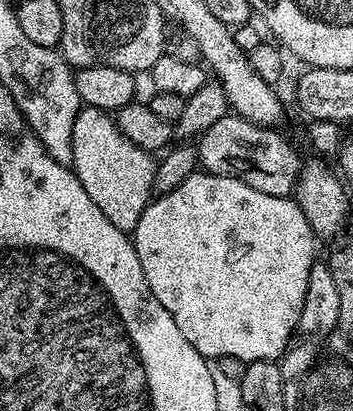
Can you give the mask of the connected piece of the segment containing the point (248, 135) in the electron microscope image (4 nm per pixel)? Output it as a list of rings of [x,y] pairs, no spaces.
[[[237,115],[224,116],[197,138],[199,166],[212,175],[240,179],[240,183],[248,183],[248,187],[264,191],[264,195],[290,197],[295,192],[304,161],[298,158],[293,143],[278,131]]]

